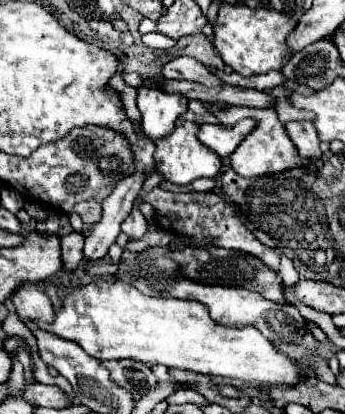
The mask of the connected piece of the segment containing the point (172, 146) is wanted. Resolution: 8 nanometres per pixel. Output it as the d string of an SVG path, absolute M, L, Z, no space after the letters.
M177 119L175 131L171 135L165 135L155 141L155 159L159 161L157 171L165 175L167 181L177 185L187 185L199 177L217 177L221 173L221 157L215 155L215 151L209 151L199 139L197 139L197 123Z

